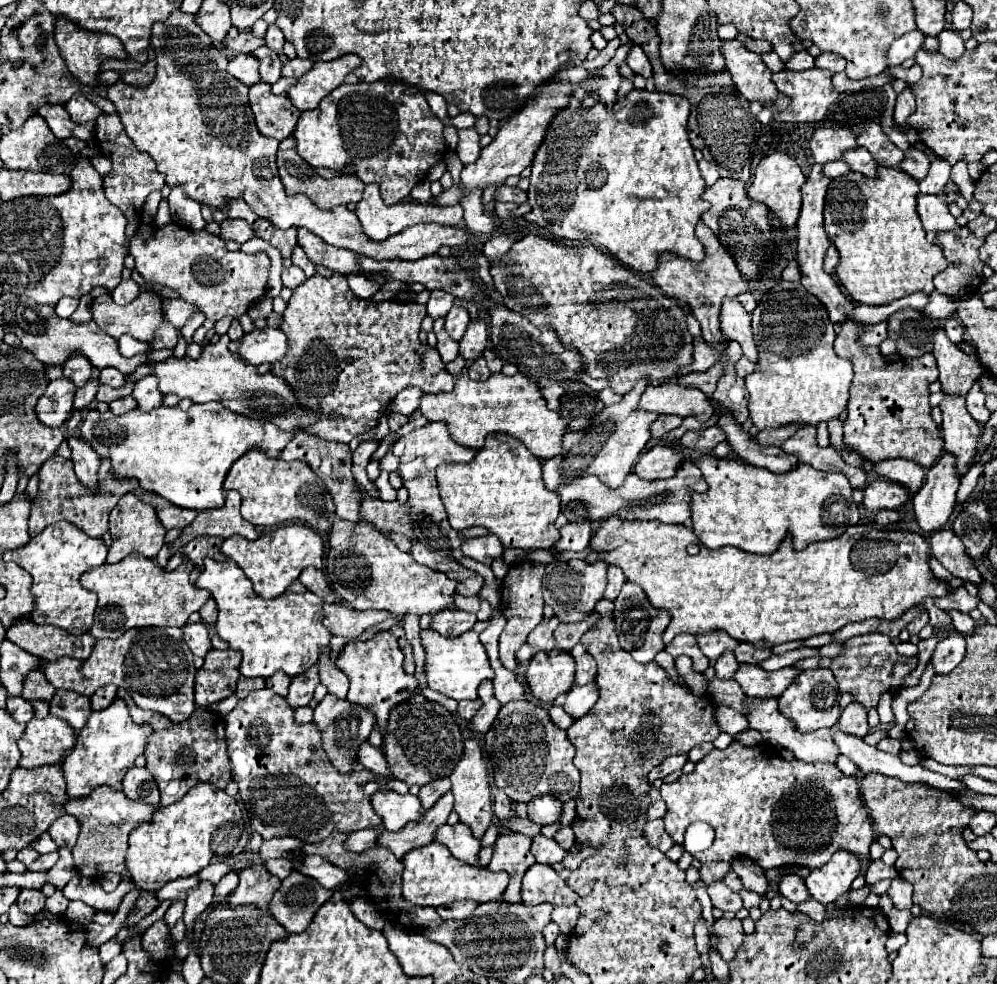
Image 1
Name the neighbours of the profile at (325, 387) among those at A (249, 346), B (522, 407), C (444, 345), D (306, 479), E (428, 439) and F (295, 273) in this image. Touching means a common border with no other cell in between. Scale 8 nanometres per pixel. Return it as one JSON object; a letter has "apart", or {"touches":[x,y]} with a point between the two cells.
{"A":{"touches":[289,345]},"B":{"touches":[442,391]},"C":{"touches":[440,356]},"D":"apart","E":"apart","F":{"touches":[300,284]}}

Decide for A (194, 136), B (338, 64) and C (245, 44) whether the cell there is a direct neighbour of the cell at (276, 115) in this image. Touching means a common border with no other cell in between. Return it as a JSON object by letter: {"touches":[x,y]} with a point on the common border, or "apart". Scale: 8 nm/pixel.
{"A":{"touches":[255,121]},"B":{"touches":[293,103]},"C":"apart"}

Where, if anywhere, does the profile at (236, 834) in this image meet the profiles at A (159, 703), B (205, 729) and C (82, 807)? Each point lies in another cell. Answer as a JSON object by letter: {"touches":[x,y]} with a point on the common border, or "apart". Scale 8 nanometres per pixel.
{"A":"apart","B":{"touches":[190,788]},"C":{"touches":[128,838]}}

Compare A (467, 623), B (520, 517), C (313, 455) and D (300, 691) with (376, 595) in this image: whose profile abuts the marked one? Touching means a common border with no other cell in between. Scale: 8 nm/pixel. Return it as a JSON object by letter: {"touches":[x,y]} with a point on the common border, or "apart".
{"A":{"touches":[442,610]},"B":"apart","C":{"touches":[346,518]},"D":"apart"}

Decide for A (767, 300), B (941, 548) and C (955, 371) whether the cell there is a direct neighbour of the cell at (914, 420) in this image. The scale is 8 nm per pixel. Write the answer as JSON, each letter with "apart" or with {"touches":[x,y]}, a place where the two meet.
{"A":{"touches":[843,358]},"B":"apart","C":{"touches":[936,364]}}

